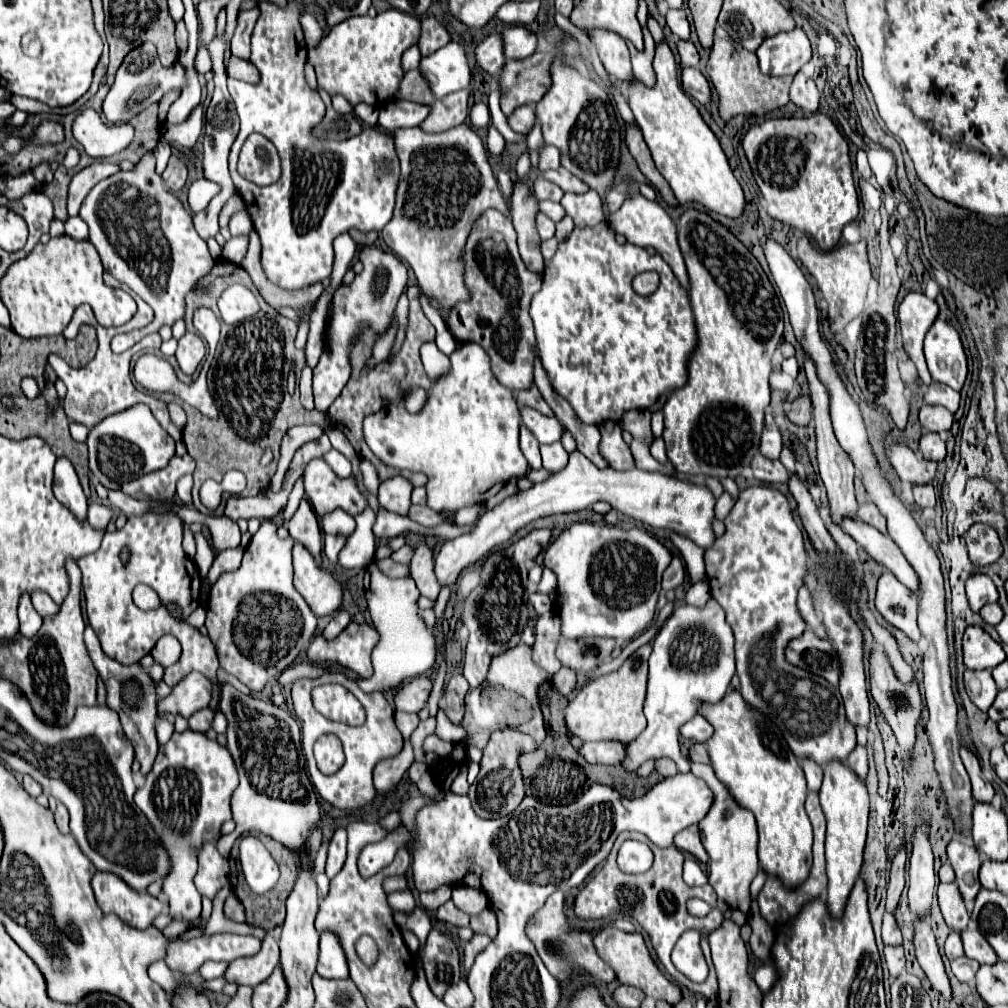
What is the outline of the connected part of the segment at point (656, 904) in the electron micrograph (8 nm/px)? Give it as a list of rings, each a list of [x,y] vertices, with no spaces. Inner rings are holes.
[[[625,831],[617,837],[615,845],[613,845],[613,851],[609,853],[605,865],[587,881],[587,885],[579,891],[579,895],[575,897],[575,915],[577,919],[587,919],[587,921],[597,921],[597,919],[603,919],[603,917],[611,917],[611,915],[639,915],[639,923],[641,927],[651,935],[651,941],[653,941],[653,947],[663,963],[664,970],[671,979],[677,982],[681,987],[689,987],[691,991],[695,993],[701,993],[705,995],[707,999],[715,999],[717,997],[717,976],[712,959],[706,958],[706,962],[709,966],[709,974],[705,983],[691,983],[683,973],[679,973],[675,969],[675,965],[671,963],[671,951],[677,943],[677,939],[687,931],[687,929],[697,929],[700,931],[702,937],[706,937],[707,933],[711,929],[717,929],[723,921],[723,913],[717,909],[717,895],[713,893],[711,887],[689,887],[683,877],[681,877],[681,865],[683,865],[683,853],[677,849],[677,847],[667,847],[667,849],[661,849],[657,845],[653,845],[645,835],[641,833],[631,833],[631,831]],[[627,839],[639,839],[643,843],[647,843],[655,855],[655,861],[651,865],[651,869],[647,873],[637,873],[637,875],[631,875],[631,873],[623,873],[619,867],[617,867],[617,849],[621,847],[623,841]],[[691,897],[699,897],[703,899],[705,903],[711,903],[711,911],[705,915],[705,917],[695,917],[687,911],[687,901]]]

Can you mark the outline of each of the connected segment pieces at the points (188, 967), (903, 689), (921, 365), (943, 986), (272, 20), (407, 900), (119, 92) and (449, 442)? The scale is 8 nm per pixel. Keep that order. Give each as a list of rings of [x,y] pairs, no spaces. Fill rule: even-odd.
[[[221,933],[211,937],[197,937],[193,941],[173,941],[167,947],[167,965],[171,971],[183,971],[191,985],[199,987],[205,980],[199,975],[199,967],[205,961],[233,961],[237,957],[251,957],[259,953],[261,941],[247,935]]]
[[[877,647],[871,649],[869,671],[871,671],[871,695],[873,695],[875,703],[877,703],[877,707],[881,709],[881,713],[885,715],[887,723],[891,725],[899,745],[903,747],[903,751],[909,753],[911,747],[913,747],[913,741],[915,741],[915,723],[917,723],[917,719],[921,715],[921,709],[923,709],[923,703],[921,703],[921,697],[919,697],[919,687],[915,683],[913,685],[901,683],[895,677],[885,653],[881,653]]]
[[[907,293],[899,305],[899,325],[903,345],[909,359],[915,363],[923,385],[931,383],[931,375],[923,357],[923,337],[933,325],[937,313],[939,313],[937,303],[923,293]]]
[[[915,921],[915,953],[919,959],[921,969],[925,971],[925,975],[929,977],[931,985],[943,993],[943,997],[951,997],[951,987],[949,987],[949,979],[943,967],[943,959],[941,953],[937,949],[937,941],[935,941],[935,933],[931,929],[931,925],[925,921]]]
[[[289,1],[285,7],[279,7],[275,3],[261,5],[261,17],[257,19],[257,25],[251,35],[251,63],[259,69],[261,81],[257,85],[249,85],[243,81],[229,79],[229,93],[235,101],[235,107],[241,119],[241,131],[229,155],[229,171],[237,191],[241,193],[249,209],[253,225],[261,237],[263,269],[267,277],[283,289],[301,289],[327,279],[333,271],[333,257],[335,257],[333,239],[337,235],[349,231],[351,227],[357,227],[359,231],[381,231],[393,215],[395,189],[397,189],[397,177],[399,177],[399,161],[393,147],[393,135],[381,131],[379,127],[375,129],[369,127],[369,133],[359,133],[357,137],[345,139],[345,141],[317,139],[313,135],[313,129],[323,121],[325,103],[319,97],[319,93],[311,89],[309,83],[305,81],[307,47],[305,47],[299,17],[301,17],[301,11],[293,1]],[[251,133],[265,135],[279,149],[283,175],[277,183],[269,187],[255,187],[255,183],[245,181],[237,171],[239,151]],[[385,159],[389,163],[393,161],[393,171],[389,171],[383,177],[377,177],[377,163]]]
[[[411,889],[391,893],[389,895],[389,905],[393,907],[393,911],[399,911],[399,907],[415,907],[415,899],[413,899]]]
[[[143,43],[141,47],[133,49],[125,57],[123,65],[119,67],[115,83],[113,83],[109,95],[107,95],[105,103],[103,103],[103,115],[111,123],[129,121],[139,111],[147,109],[153,103],[159,103],[167,93],[171,93],[171,91],[183,91],[183,87],[185,87],[185,67],[179,61],[173,63],[173,65],[169,65],[169,67],[163,67],[159,63],[155,45],[153,43]]]
[[[465,343],[461,349],[453,351],[451,355],[451,371],[441,377],[433,387],[431,387],[431,397],[427,399],[427,405],[423,407],[421,413],[413,415],[409,411],[405,411],[405,407],[401,405],[389,405],[385,409],[381,409],[379,413],[373,413],[365,419],[363,423],[363,433],[365,433],[365,441],[369,445],[369,449],[377,455],[377,459],[387,465],[387,467],[393,467],[393,469],[399,469],[399,471],[415,471],[415,473],[425,473],[429,477],[429,483],[427,483],[427,505],[439,513],[447,513],[447,515],[453,515],[457,509],[465,507],[465,505],[473,505],[473,503],[483,503],[487,501],[489,497],[493,497],[499,489],[505,487],[505,483],[511,479],[511,477],[525,477],[527,473],[527,461],[519,449],[519,427],[521,427],[521,411],[517,407],[517,401],[515,401],[515,395],[511,389],[505,389],[495,377],[493,377],[493,371],[491,371],[491,365],[489,365],[489,355],[485,353],[485,349],[481,349],[481,345],[477,343]]]

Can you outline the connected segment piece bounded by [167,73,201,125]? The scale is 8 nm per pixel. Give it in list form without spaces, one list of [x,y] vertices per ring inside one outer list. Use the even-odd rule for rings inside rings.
[[[187,73],[189,77],[189,87],[185,89],[185,93],[169,107],[167,113],[167,123],[183,123],[187,121],[187,117],[193,113],[193,109],[199,105],[201,101],[201,87],[199,87],[199,79],[193,73]]]

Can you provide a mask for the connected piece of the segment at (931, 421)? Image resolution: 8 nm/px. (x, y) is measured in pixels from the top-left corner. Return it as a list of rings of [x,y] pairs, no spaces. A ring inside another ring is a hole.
[[[923,405],[919,411],[919,421],[929,431],[949,431],[953,423],[953,413],[947,409],[941,409],[939,405]]]

